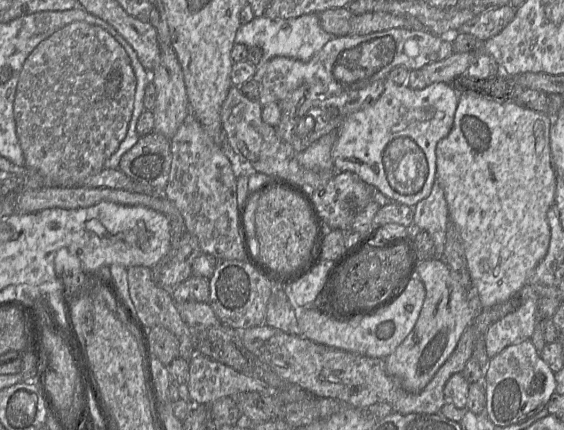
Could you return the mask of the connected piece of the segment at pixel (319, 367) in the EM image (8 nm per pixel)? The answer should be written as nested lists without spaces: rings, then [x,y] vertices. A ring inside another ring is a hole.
[[[515,295],[503,303],[481,309],[474,317],[473,323],[461,335],[456,348],[447,361],[426,387],[417,393],[405,391],[399,382],[387,373],[383,358],[372,358],[347,352],[282,331],[278,331],[265,343],[260,358],[281,378],[298,385],[315,397],[336,399],[348,406],[357,408],[388,403],[393,412],[402,414],[441,413],[441,408],[447,402],[444,395],[445,384],[453,374],[463,371],[467,361],[473,355],[475,329],[484,335],[492,323],[515,311],[519,304],[520,300]]]

